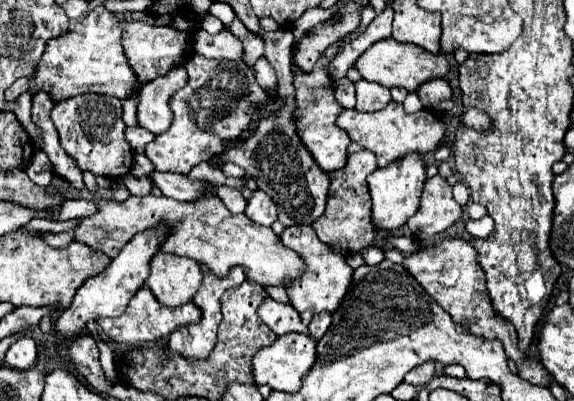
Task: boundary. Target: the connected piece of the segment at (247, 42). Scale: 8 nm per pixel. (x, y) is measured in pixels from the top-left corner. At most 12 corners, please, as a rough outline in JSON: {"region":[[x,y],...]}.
{"region":[[238,19],[226,29],[242,39],[244,63],[252,67],[264,53],[262,39],[246,31]]}

